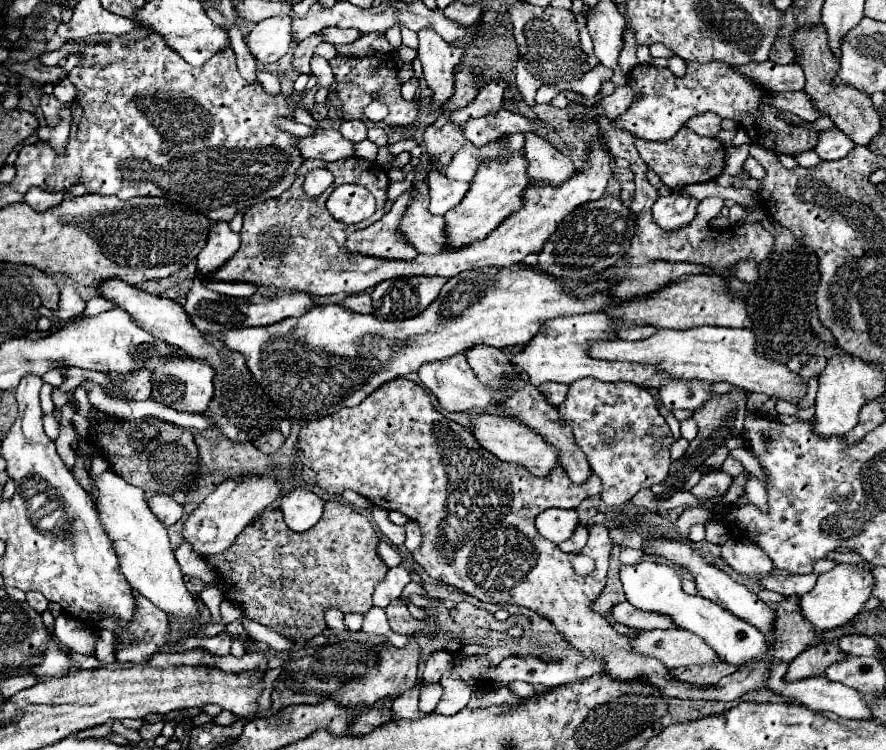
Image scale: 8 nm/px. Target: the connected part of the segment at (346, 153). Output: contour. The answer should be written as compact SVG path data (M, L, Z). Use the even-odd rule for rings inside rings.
M317 128L311 136L295 138L295 144L305 160L319 158L325 162L335 162L339 158L353 156L353 142L345 140L339 130L331 128Z

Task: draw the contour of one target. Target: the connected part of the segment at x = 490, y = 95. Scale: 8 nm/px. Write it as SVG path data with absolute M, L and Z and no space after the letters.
M501 80L487 84L485 88L481 88L479 96L469 106L453 112L449 122L459 126L459 124L463 124L463 122L467 122L471 118L477 118L477 116L495 114L503 106L503 88L505 88L505 84Z

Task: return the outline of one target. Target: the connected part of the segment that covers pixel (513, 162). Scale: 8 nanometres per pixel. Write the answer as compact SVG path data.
M501 154L497 160L483 160L471 180L471 188L465 194L465 200L451 208L445 214L445 246L447 250L461 250L475 240L485 240L489 232L493 232L507 216L521 208L523 198L521 192L529 184L529 176L525 172L523 154Z

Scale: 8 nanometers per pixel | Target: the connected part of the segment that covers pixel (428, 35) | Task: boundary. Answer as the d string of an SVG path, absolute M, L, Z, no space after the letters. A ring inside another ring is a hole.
M423 28L419 36L419 60L423 64L423 76L433 90L433 102L441 104L453 96L453 68L463 56L465 48L453 48L433 28Z

